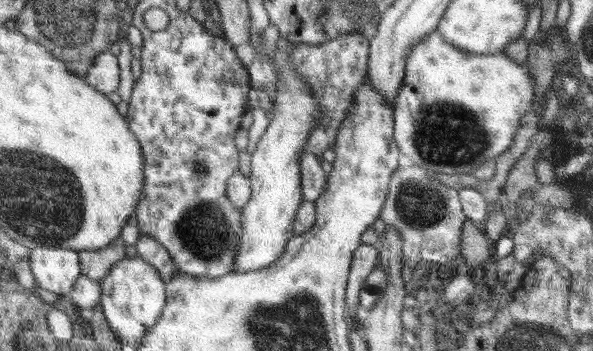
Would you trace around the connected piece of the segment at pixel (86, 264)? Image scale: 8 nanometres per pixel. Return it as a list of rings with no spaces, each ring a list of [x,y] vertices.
[[[119,236],[103,248],[80,250],[81,275],[98,282],[108,277],[113,266],[126,257],[125,245]]]

